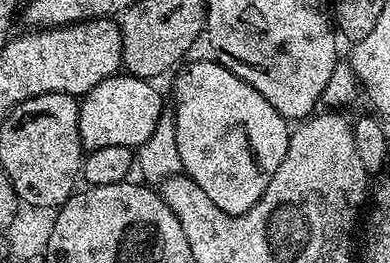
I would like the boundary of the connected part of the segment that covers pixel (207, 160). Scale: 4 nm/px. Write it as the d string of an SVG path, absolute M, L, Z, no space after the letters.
M217 59L194 60L188 64L177 73L179 76L174 80L172 103L181 171L190 176L192 182L196 182L196 186L200 186L200 190L204 190L204 194L208 194L208 198L220 206L220 210L239 216L260 202L260 194L268 190L272 174L280 170L284 154L288 154L291 125L276 111L272 102L264 98L264 94L248 86L248 82L232 74L232 70L225 68Z

